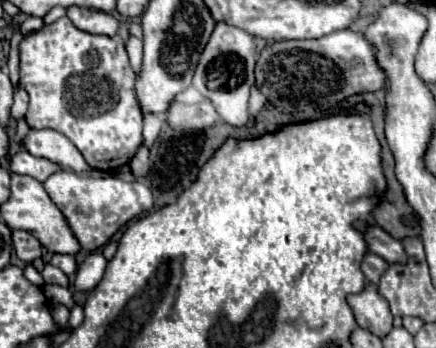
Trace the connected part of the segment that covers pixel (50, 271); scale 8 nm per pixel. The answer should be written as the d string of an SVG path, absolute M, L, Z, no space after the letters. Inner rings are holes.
M46 264L46 266L44 266L44 270L42 270L42 278L44 278L46 284L68 286L68 276L66 276L60 268L56 268L56 266L52 266L52 264Z

